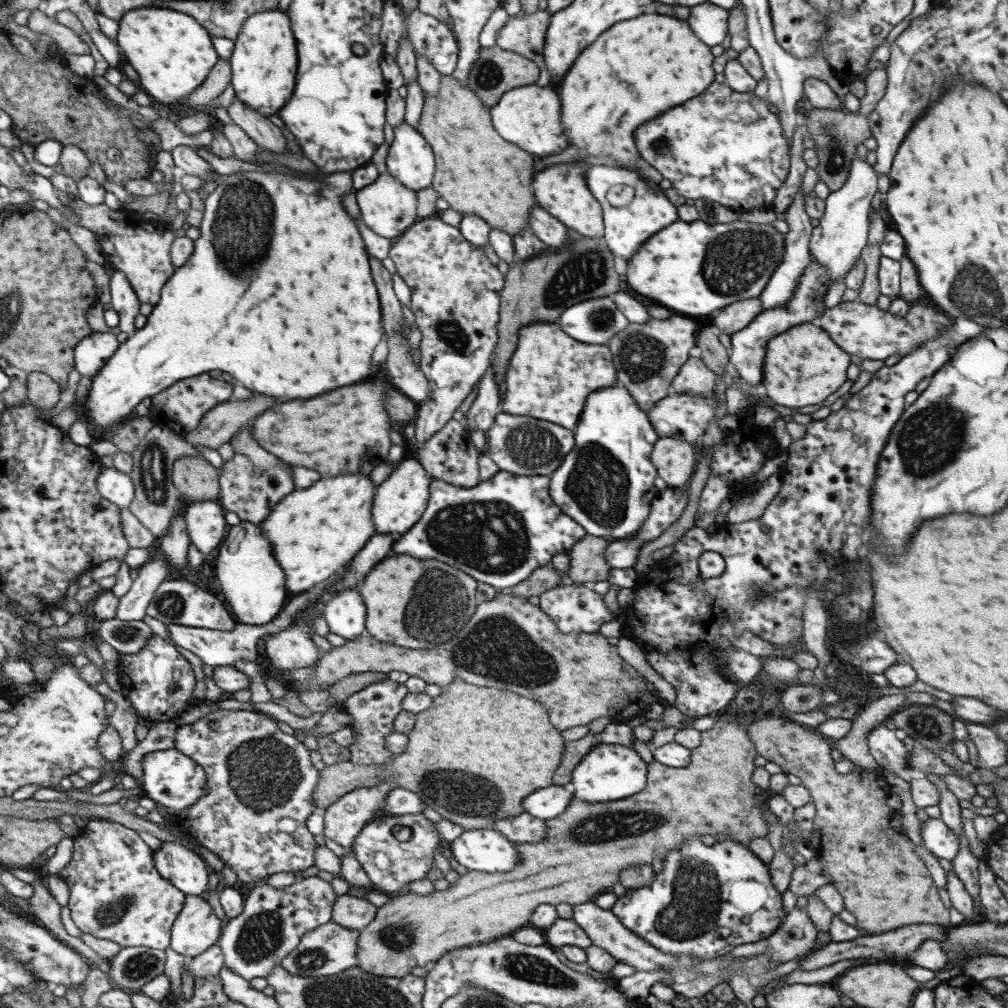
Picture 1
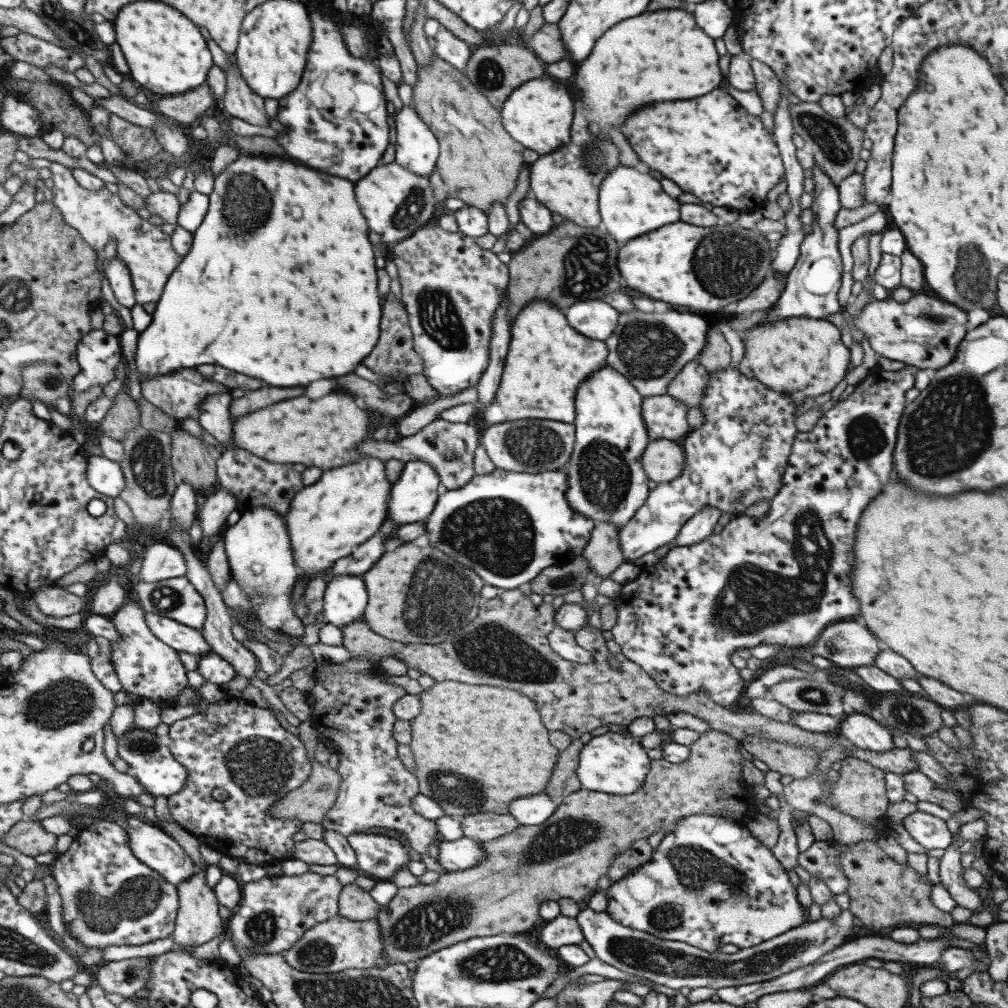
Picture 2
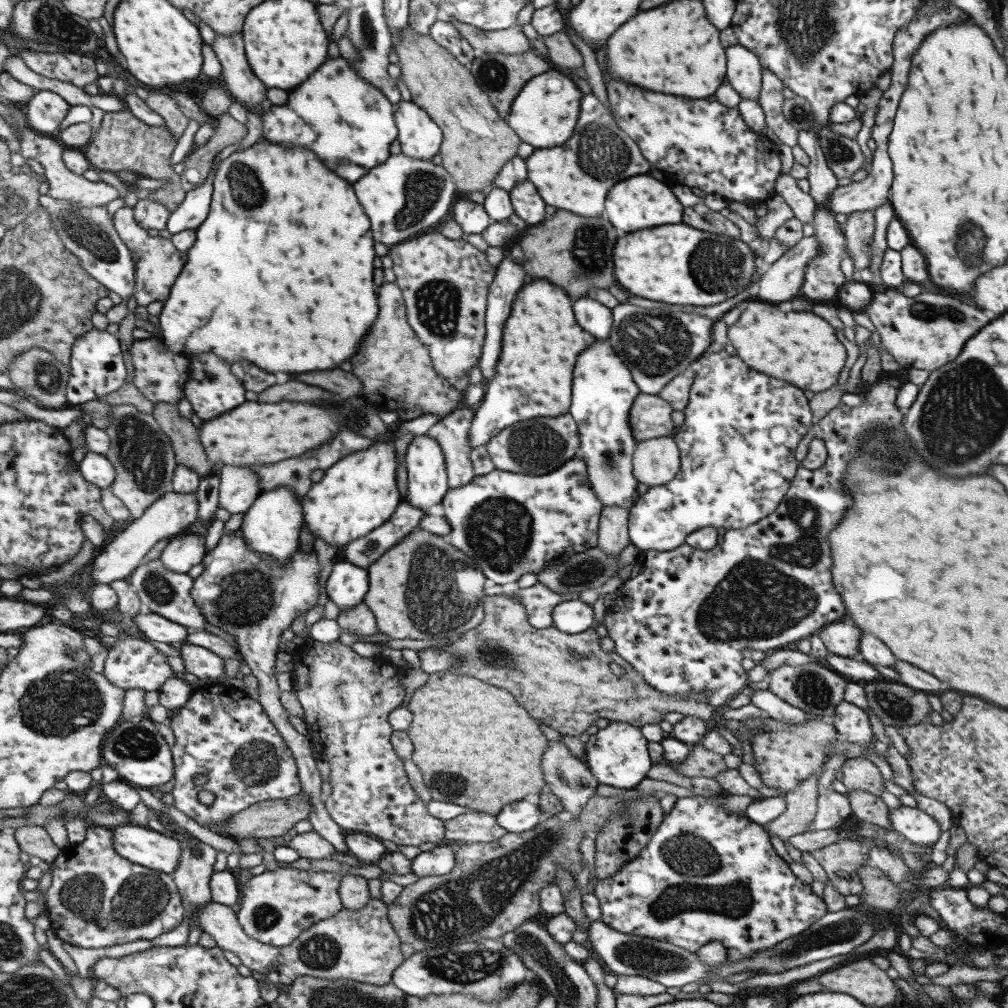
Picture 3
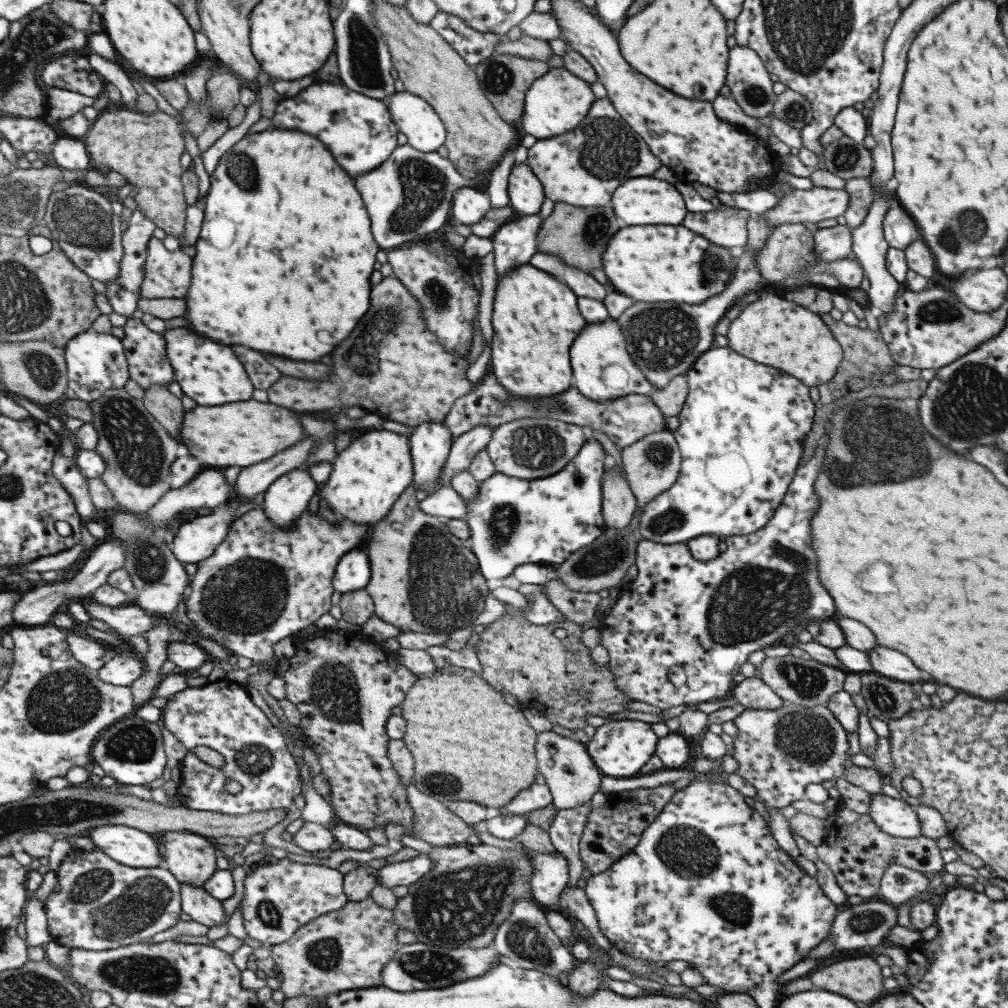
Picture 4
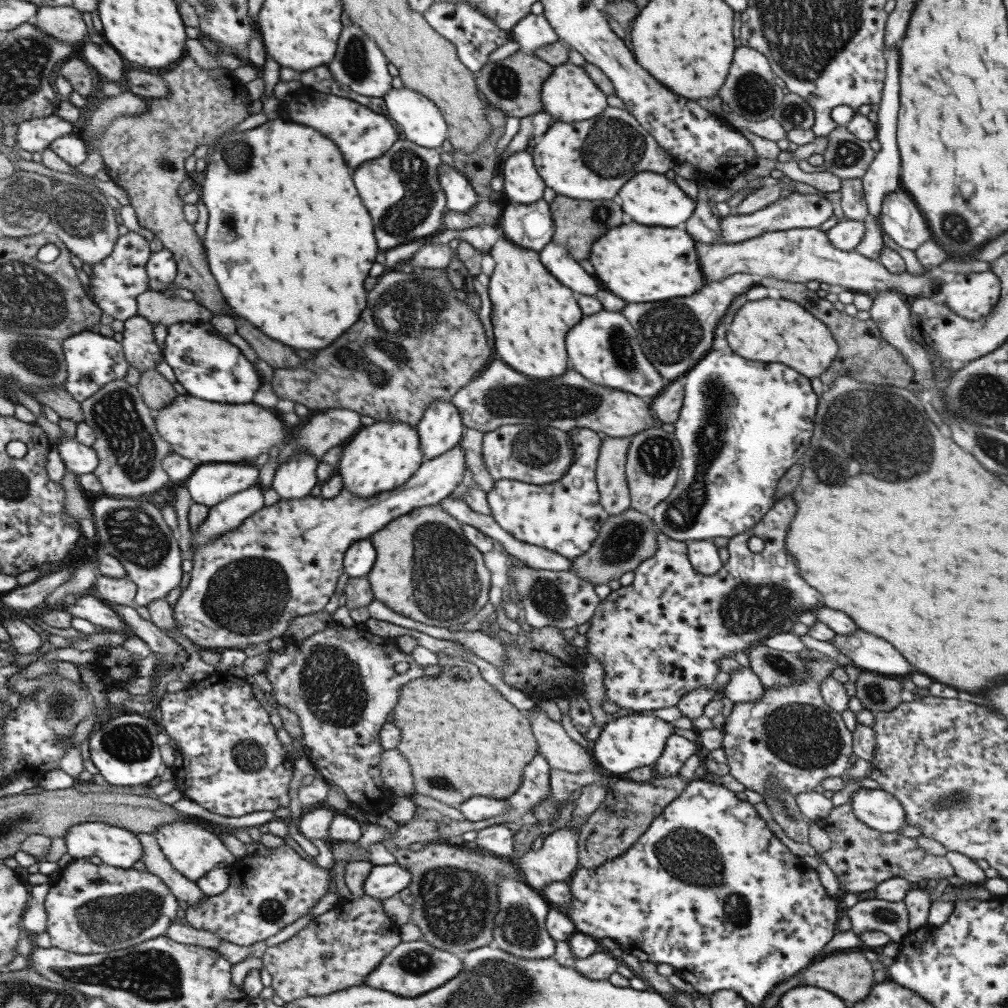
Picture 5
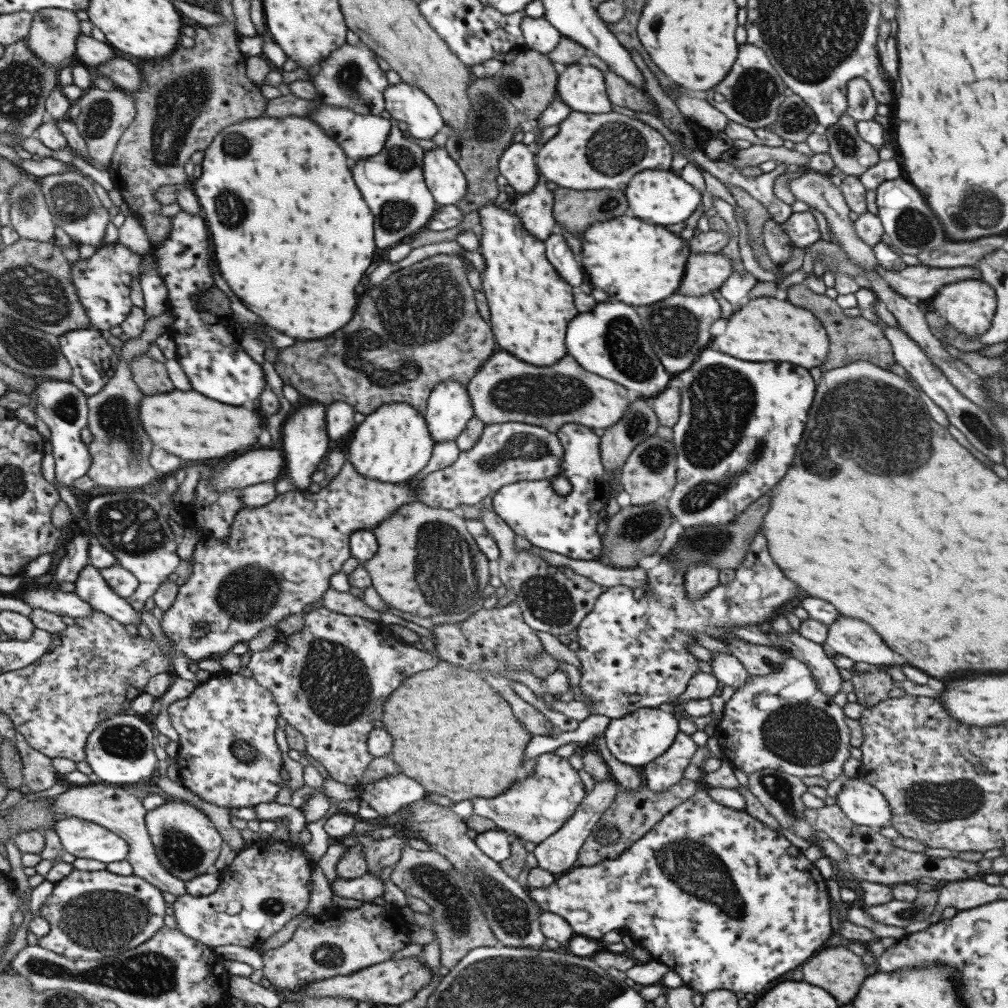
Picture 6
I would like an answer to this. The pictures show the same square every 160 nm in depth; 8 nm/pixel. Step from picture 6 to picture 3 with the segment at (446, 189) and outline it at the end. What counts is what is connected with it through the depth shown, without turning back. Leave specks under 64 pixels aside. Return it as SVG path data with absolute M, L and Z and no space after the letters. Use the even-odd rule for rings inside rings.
M467 198L455 202L450 213L453 214L453 220L460 226L465 236L480 234L491 221L482 204L477 204Z

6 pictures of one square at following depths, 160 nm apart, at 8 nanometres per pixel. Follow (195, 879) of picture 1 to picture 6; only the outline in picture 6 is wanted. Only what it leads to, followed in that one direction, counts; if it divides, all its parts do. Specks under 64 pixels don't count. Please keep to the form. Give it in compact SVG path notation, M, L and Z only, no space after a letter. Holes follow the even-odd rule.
M76 817L55 820L53 831L61 842L62 851L75 858L89 858L102 864L126 860L127 843L119 835Z

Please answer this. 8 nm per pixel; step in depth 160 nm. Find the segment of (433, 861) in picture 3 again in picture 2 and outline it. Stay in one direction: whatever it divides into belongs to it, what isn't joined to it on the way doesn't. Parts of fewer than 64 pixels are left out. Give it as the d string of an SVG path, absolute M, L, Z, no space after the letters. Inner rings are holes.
M464 836L453 841L438 841L436 844L439 848L437 863L446 872L474 867L479 862L483 862L483 858L485 858L481 843Z

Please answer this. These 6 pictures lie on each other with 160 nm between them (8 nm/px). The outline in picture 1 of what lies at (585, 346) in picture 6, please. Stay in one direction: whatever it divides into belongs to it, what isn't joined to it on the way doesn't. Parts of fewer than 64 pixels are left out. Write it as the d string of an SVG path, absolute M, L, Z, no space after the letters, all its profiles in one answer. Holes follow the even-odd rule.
M619 384L595 389L586 396L579 420L573 427L574 448L560 462L555 471L550 472L548 493L551 500L590 535L600 536L610 541L632 537L642 527L650 502L659 491L653 487L656 470L650 461L653 444L658 440L645 412L631 398L627 389Z

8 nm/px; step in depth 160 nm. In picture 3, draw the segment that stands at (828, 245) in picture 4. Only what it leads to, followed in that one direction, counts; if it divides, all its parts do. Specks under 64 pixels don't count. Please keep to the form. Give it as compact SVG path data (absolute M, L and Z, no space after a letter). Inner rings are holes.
M813 236L801 237L795 246L762 270L757 294L749 301L776 304L796 298L810 260L820 252L820 242Z

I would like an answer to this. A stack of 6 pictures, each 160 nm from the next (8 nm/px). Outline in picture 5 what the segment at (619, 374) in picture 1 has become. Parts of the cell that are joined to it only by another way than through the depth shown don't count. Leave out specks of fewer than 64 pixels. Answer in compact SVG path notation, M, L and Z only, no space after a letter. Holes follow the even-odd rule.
M735 273L717 282L707 282L687 298L627 304L621 312L635 330L645 358L661 378L670 382L687 373L709 350L714 329L720 323L719 318L726 314L731 300L753 286L752 275Z

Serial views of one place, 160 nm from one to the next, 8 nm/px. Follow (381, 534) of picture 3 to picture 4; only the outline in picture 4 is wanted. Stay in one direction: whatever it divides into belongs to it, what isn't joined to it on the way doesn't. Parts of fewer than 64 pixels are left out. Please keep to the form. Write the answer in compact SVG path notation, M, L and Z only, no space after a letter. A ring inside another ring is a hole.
M449 486L439 488L418 501L418 507L429 516L463 519L466 516L464 499Z

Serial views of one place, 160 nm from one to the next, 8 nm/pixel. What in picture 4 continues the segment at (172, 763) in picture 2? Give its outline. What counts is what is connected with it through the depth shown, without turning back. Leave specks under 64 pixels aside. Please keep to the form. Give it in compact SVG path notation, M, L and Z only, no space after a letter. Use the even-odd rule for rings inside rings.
M135 715L121 719L108 726L91 745L91 762L96 763L116 784L147 786L161 777L163 766L165 766L160 729L160 723L147 722Z

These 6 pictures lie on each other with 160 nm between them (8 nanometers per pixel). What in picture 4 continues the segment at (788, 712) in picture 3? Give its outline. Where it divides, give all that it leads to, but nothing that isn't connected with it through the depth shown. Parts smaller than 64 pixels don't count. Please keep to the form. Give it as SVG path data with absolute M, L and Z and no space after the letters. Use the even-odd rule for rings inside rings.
M745 677L730 690L732 697L745 709L773 710L782 705L781 700L761 679Z

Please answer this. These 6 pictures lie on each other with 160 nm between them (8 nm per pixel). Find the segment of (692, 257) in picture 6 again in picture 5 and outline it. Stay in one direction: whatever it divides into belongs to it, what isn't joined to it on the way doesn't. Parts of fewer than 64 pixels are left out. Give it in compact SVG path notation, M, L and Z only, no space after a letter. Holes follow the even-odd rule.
M791 227L789 230L766 232L735 243L705 244L695 241L693 248L699 260L702 276L709 283L723 280L731 274L743 273L796 283L817 280L819 283L837 284L855 293L896 290L906 300L929 294L930 290L939 284L934 271L924 271L917 276L907 271L891 274L879 261L866 258L854 250L849 252L837 250L827 240L825 232L816 227Z

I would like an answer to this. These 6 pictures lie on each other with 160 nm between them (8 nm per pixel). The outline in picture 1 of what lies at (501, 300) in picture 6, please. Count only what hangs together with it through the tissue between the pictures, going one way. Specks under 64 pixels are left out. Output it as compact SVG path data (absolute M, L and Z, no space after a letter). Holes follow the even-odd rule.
M536 320L535 324L519 330L515 350L505 370L500 412L537 418L573 430L586 396L595 389L617 385L616 380L607 345L575 342L556 322Z

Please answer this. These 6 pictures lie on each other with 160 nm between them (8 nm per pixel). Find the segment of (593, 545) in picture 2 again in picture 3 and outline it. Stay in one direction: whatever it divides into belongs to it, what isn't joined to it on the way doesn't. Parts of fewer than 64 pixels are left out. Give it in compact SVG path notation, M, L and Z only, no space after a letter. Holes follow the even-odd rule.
M617 505L602 507L598 518L599 547L606 555L617 557L630 542L628 537L628 510Z

